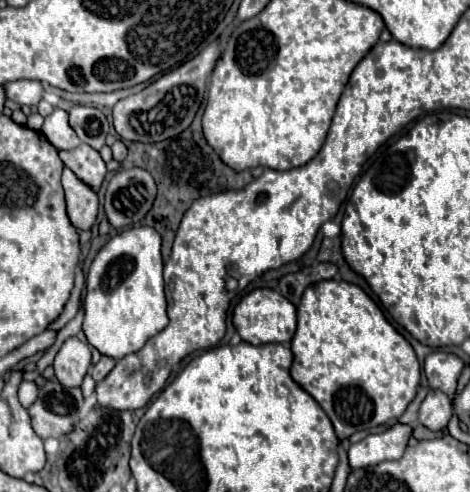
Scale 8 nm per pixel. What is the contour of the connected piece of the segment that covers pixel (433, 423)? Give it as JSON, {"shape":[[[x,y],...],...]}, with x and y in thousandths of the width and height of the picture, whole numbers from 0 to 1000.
{"shape":[[[917,791],[891,827],[891,860],[917,876],[938,876],[951,868],[964,839],[964,815],[938,791]]]}

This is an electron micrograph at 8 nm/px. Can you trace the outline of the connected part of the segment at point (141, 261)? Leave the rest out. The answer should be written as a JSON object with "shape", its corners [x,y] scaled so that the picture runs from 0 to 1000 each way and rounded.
{"shape":[[[326,461],[266,465],[215,502],[185,555],[177,632],[185,697],[245,734],[291,717],[326,681],[355,665],[343,478]]]}

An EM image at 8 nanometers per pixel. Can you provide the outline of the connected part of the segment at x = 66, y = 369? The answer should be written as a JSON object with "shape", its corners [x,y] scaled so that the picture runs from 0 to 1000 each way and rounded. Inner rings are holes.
{"shape":[[[151,685],[126,709],[113,750],[117,750],[117,766],[130,783],[168,787],[189,742],[194,742],[189,701],[181,693],[168,693],[164,685]]]}

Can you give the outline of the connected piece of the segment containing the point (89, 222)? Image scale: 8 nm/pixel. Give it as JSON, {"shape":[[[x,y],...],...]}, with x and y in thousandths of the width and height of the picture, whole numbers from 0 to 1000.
{"shape":[[[143,339],[134,343],[130,372],[138,384],[138,413],[143,413],[143,437],[151,457],[172,470],[189,470],[211,433],[206,396],[181,372],[172,372]]]}

